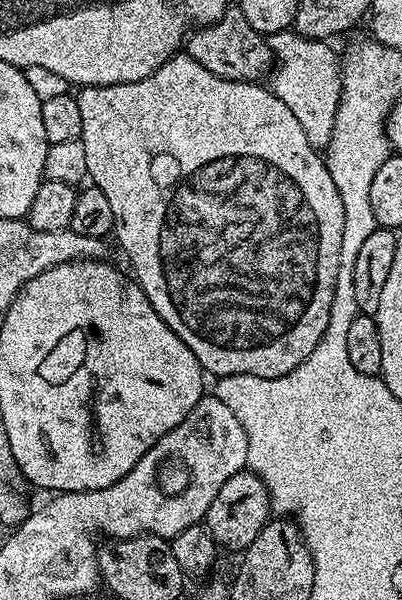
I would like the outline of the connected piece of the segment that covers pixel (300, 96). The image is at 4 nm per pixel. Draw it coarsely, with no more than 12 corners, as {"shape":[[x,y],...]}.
{"shape":[[266,37],[273,91],[326,149],[343,89],[326,40]]}

